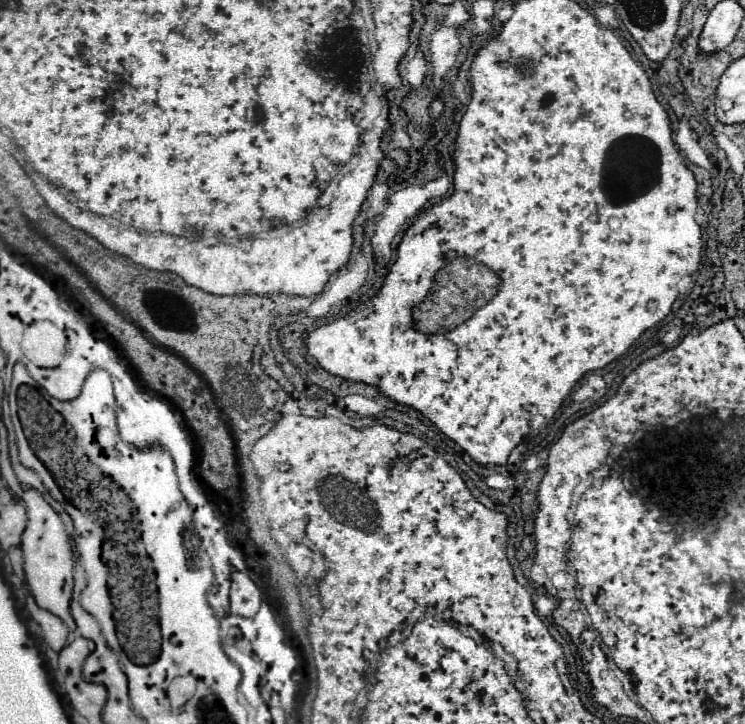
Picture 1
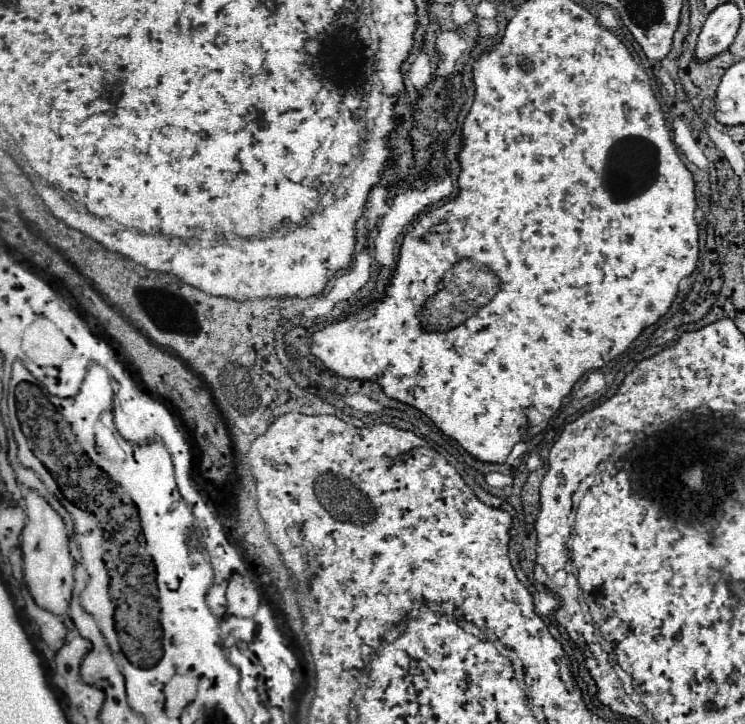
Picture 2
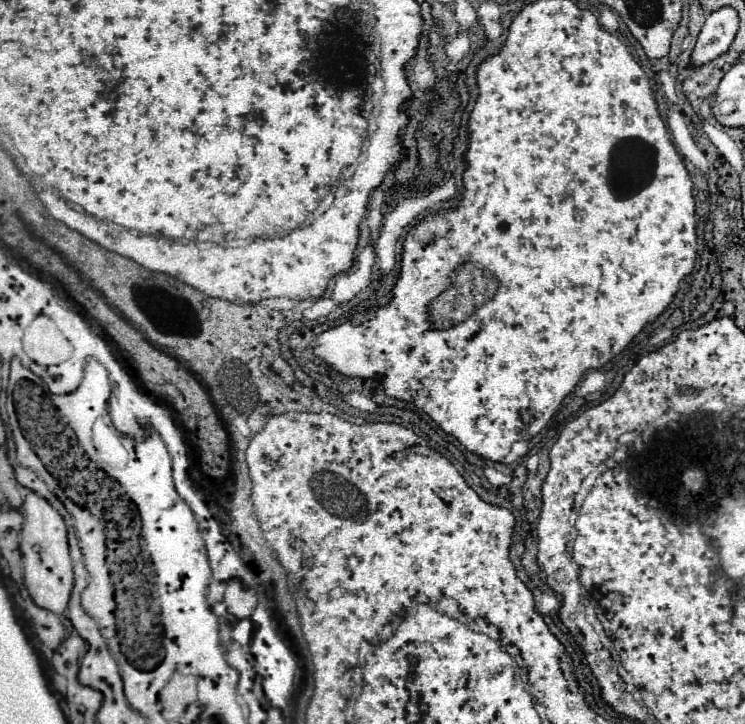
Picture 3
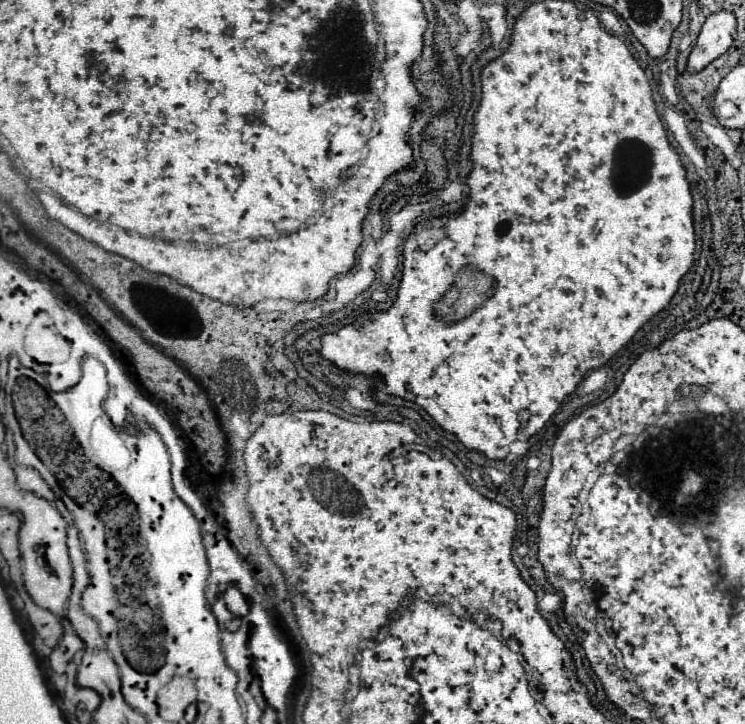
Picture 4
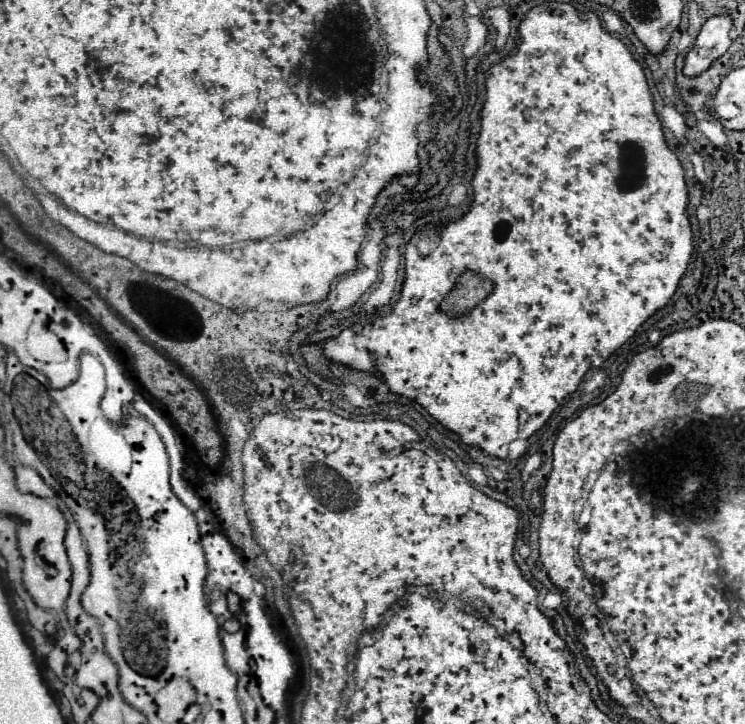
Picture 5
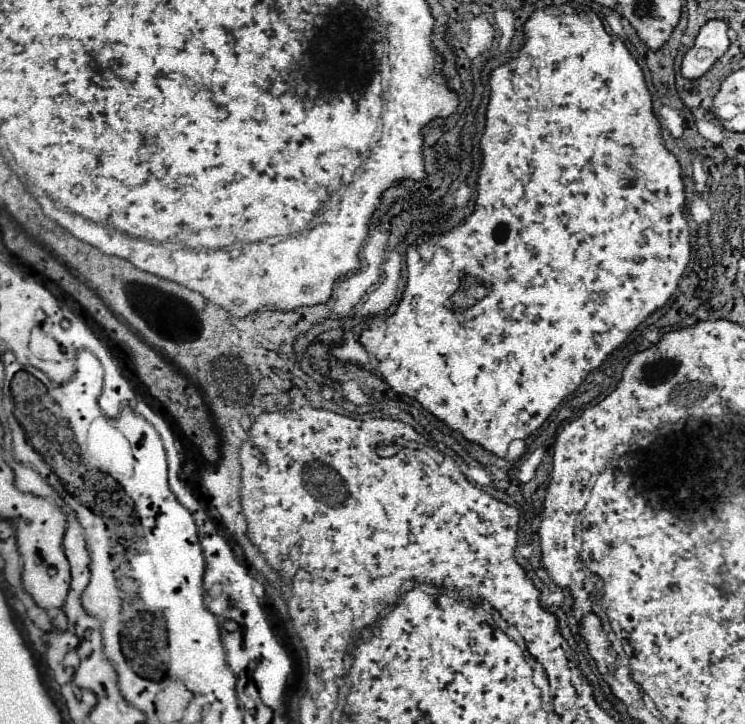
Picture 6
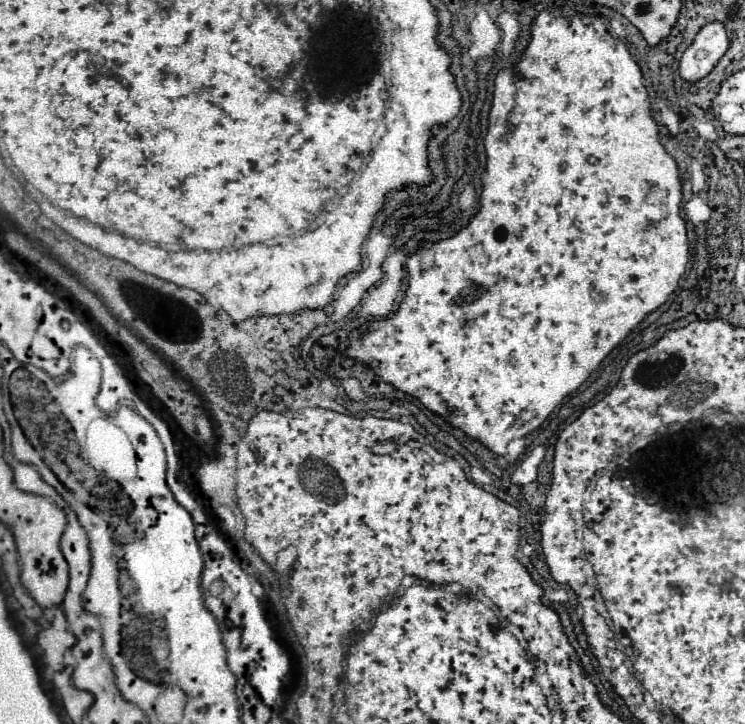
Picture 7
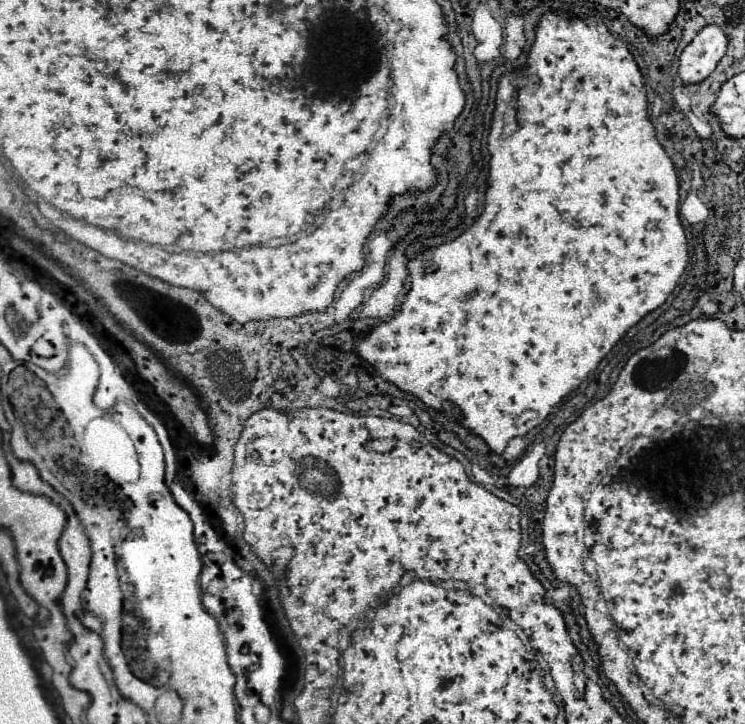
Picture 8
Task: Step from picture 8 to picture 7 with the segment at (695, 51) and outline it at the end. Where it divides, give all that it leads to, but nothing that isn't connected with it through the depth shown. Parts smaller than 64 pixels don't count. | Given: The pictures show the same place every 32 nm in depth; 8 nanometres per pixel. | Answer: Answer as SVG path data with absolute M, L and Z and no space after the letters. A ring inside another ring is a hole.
M720 22L706 24L680 58L678 72L682 80L698 82L708 76L728 50L728 44L728 34Z

